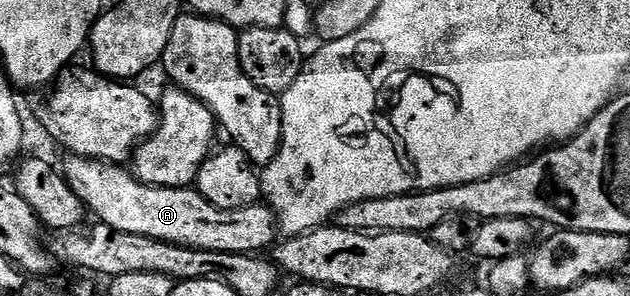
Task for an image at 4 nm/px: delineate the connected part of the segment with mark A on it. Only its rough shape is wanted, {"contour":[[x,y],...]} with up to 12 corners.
{"contour":[[68,154],[68,187],[120,232],[259,255],[277,241],[267,204],[218,208],[195,188]]}

